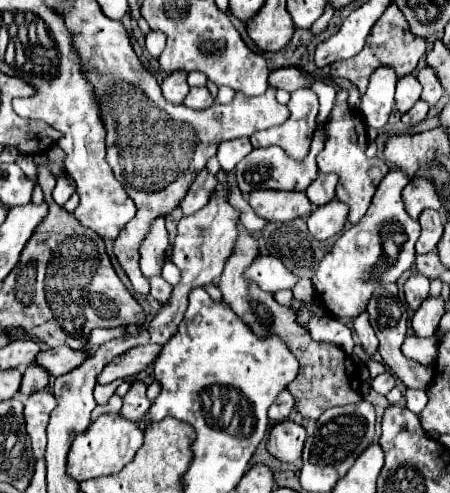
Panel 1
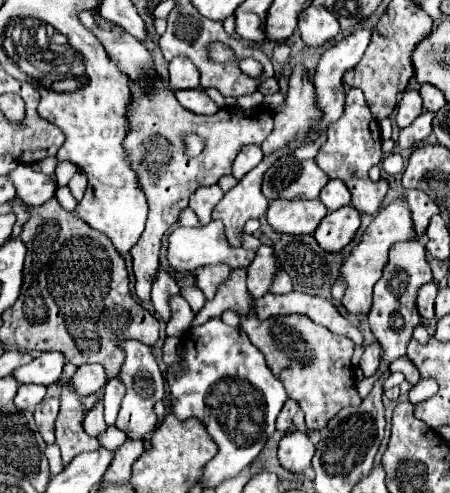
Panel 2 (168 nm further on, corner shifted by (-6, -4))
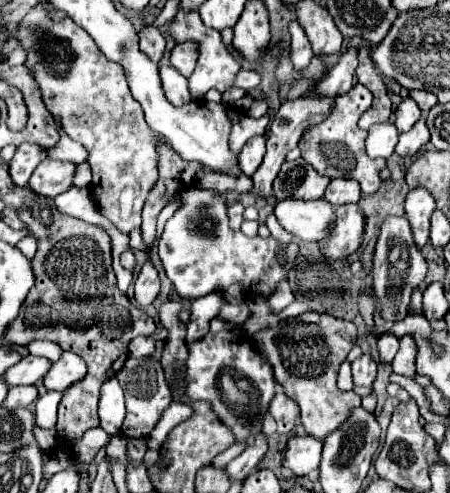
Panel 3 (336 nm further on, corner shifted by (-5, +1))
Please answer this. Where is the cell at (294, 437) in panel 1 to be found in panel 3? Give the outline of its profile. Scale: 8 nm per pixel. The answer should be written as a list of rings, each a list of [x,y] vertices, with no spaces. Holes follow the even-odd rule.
[[[295,435],[287,441],[283,467],[303,477],[303,475],[309,475],[309,471],[319,467],[319,459],[321,459],[321,441],[309,435],[303,435],[303,437]]]

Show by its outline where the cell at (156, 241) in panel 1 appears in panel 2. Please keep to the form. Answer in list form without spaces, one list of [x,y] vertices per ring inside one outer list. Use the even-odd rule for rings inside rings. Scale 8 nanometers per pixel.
[[[158,270],[158,276],[152,286],[152,304],[164,322],[170,320],[170,304],[168,304],[170,296],[180,296],[180,288],[168,272]]]

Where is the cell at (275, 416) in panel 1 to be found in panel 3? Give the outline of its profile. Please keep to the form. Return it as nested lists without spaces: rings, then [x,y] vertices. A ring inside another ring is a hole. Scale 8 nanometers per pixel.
[[[283,389],[277,391],[277,395],[273,397],[273,403],[269,407],[269,413],[273,415],[273,419],[277,421],[277,433],[291,433],[297,419],[299,419],[299,407],[297,403],[285,395]]]

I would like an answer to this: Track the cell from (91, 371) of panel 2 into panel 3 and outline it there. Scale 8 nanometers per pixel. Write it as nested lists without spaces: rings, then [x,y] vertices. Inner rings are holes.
[[[63,351],[61,359],[57,363],[51,365],[49,373],[45,375],[43,383],[47,389],[51,391],[67,391],[71,385],[79,383],[81,379],[85,379],[87,375],[87,365],[81,357],[77,357],[75,353],[69,353],[69,351]]]

